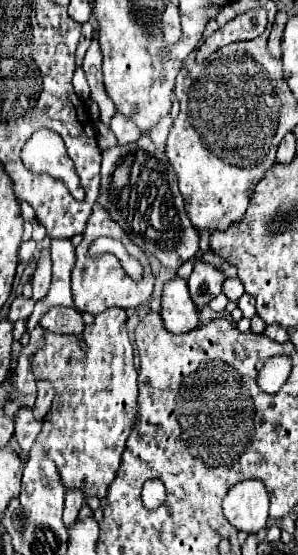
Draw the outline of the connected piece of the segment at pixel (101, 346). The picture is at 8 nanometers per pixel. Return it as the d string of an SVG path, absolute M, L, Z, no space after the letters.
M111 307L95 317L93 325L85 325L83 339L87 343L87 353L77 345L75 335L59 335L49 329L43 329L43 347L31 355L31 369L35 381L49 381L55 391L51 411L43 421L43 429L37 435L37 445L45 447L47 457L57 465L65 491L81 491L87 503L87 497L103 499L109 491L109 485L117 477L121 455L125 451L125 441L133 429L133 423L139 413L137 403L137 369L133 363L133 347L127 337L127 315L119 307Z

